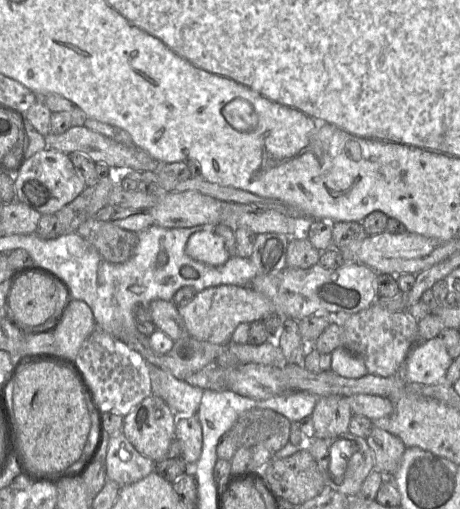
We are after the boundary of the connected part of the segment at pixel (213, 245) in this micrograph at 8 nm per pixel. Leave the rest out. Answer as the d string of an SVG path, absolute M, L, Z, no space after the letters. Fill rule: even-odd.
M211 228L193 233L188 238L185 251L192 259L212 266L222 265L230 258L223 238Z

